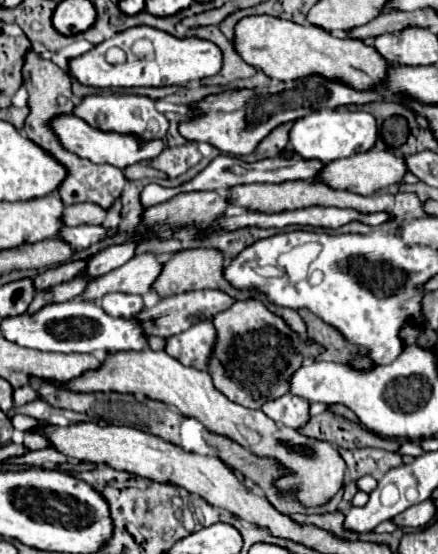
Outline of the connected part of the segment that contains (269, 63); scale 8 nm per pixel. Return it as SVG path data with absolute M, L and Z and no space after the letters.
M249 16L235 26L235 48L241 58L277 80L297 80L321 74L329 80L341 80L351 88L365 90L377 86L387 72L387 62L361 40L341 40L315 26L301 26L271 16Z

